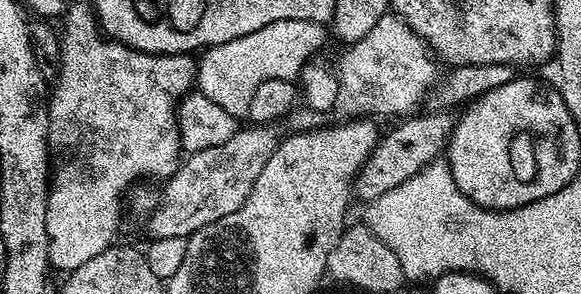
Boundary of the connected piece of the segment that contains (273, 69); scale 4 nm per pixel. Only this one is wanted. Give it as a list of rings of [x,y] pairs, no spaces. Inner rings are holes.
[[[313,19],[274,21],[274,25],[266,25],[266,29],[257,29],[255,33],[246,33],[246,37],[238,37],[234,41],[226,41],[217,47],[207,48],[198,59],[195,86],[199,94],[210,97],[210,101],[216,102],[217,105],[222,105],[226,113],[237,117],[247,116],[248,99],[254,93],[254,89],[262,85],[262,81],[299,80],[302,68],[323,52],[320,50],[324,47],[324,31],[326,35],[325,24],[316,23]]]

